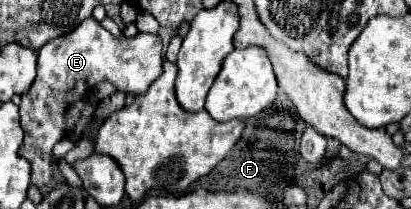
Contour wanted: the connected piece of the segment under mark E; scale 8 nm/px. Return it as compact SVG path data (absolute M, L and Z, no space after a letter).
M86 18L76 30L44 44L38 50L38 76L20 102L24 144L20 154L32 162L32 184L44 186L52 178L52 146L64 136L68 108L98 82L109 81L128 96L140 96L162 74L162 40L156 34L114 38L96 18Z

